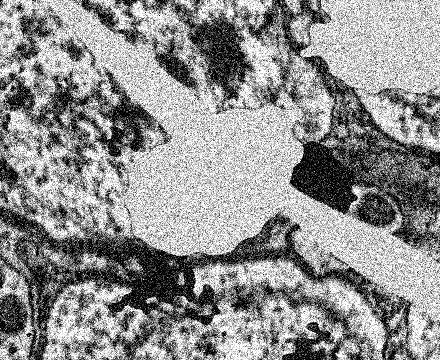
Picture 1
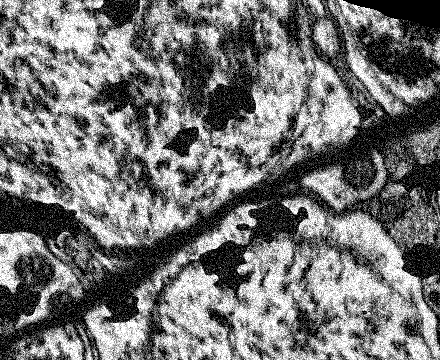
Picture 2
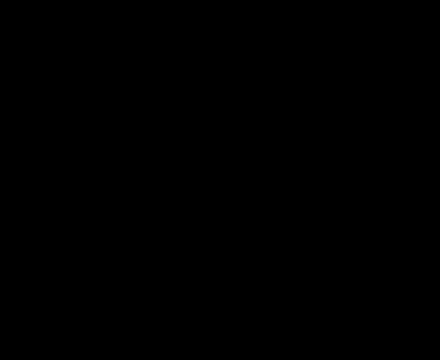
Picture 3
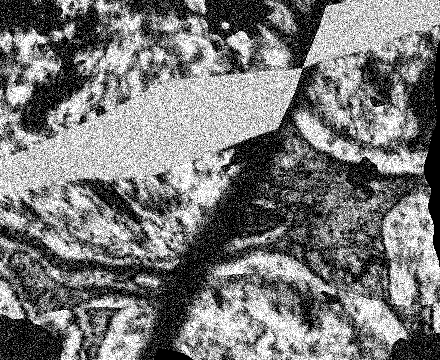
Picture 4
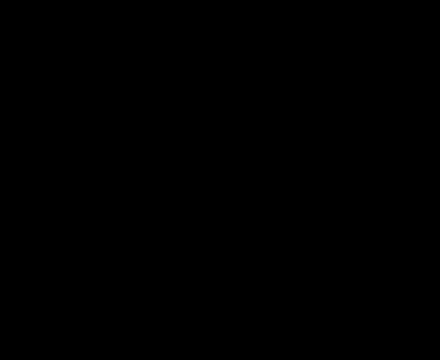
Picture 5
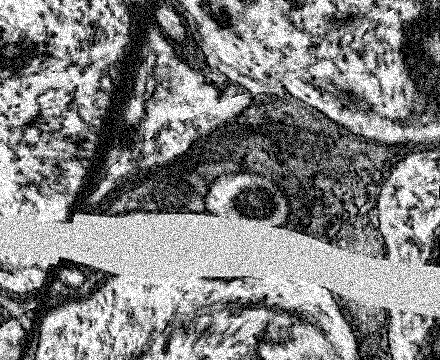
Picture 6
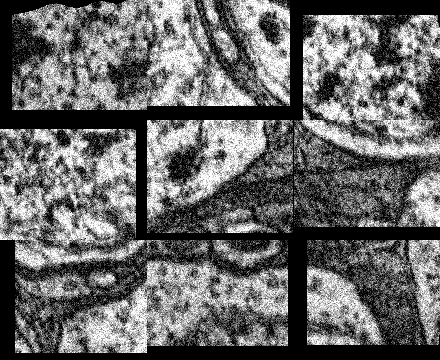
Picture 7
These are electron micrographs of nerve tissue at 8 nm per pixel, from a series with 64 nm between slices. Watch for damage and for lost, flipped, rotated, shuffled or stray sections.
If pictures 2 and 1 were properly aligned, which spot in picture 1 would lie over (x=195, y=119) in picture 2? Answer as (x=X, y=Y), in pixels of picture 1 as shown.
(x=151, y=127)

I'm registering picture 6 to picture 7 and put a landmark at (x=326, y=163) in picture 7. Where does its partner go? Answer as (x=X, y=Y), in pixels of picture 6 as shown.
(x=317, y=129)

